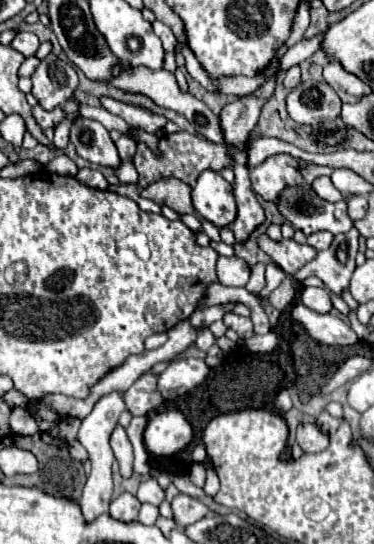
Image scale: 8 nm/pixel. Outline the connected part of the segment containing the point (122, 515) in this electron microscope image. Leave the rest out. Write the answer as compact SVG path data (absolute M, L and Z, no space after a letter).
M122 493L110 503L110 517L116 521L132 523L138 517L138 509L140 509L140 501L130 493Z

